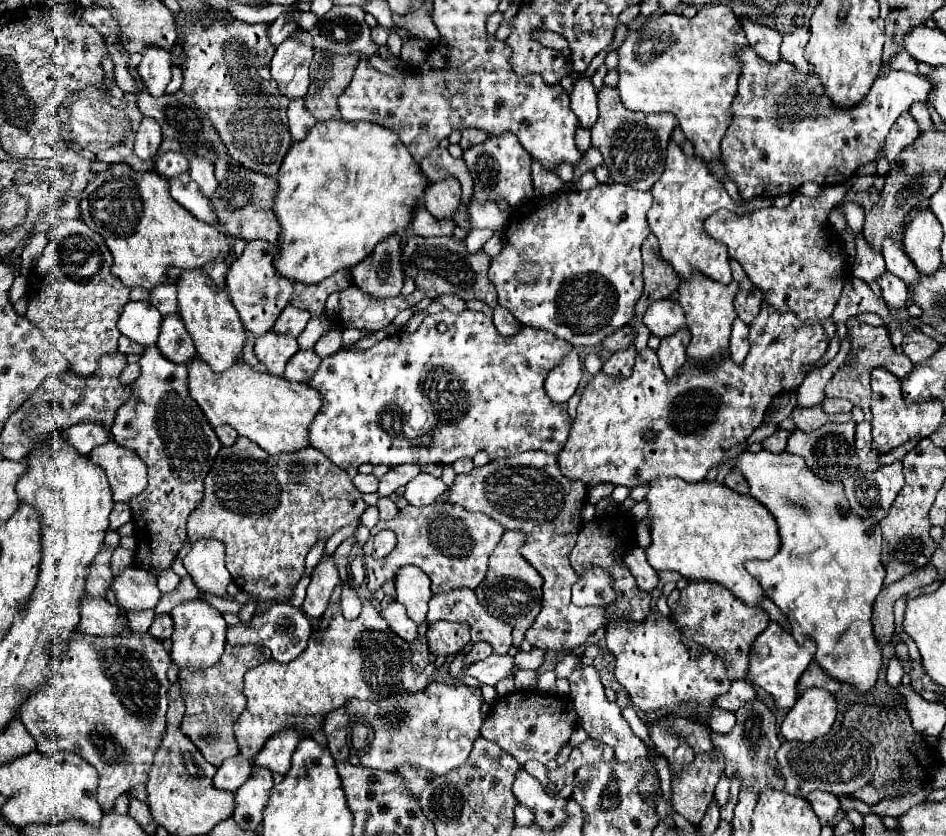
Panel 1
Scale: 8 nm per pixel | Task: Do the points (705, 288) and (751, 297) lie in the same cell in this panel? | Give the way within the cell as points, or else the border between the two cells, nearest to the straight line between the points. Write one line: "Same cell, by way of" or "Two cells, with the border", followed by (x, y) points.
Two cells, with the border (733, 280), (737, 281), (739, 285), (738, 294), (736, 295), (734, 301), (738, 318)

